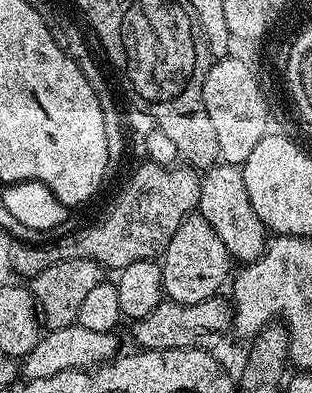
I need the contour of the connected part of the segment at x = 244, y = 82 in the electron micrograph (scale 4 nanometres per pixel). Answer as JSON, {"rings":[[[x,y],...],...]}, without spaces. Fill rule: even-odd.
{"rings":[[[226,55],[214,60],[209,66],[203,79],[203,103],[207,107],[207,115],[211,118],[211,124],[215,126],[215,139],[219,139],[219,158],[226,165],[244,165],[247,155],[255,151],[259,139],[263,139],[265,134],[270,132],[269,125],[269,105],[265,102],[265,93],[261,90],[261,85],[257,82],[257,77],[253,74],[253,69],[245,61],[240,61],[234,55]]]}

